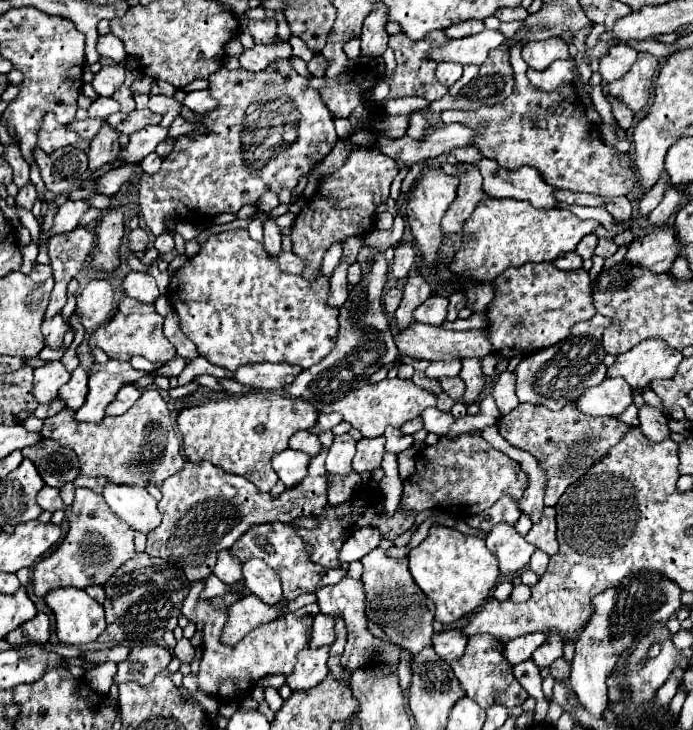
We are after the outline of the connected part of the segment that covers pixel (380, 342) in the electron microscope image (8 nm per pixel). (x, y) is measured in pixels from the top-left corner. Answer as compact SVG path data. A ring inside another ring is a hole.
M362 245L356 261L362 267L362 279L358 285L352 287L348 301L340 307L340 329L336 345L320 363L304 369L286 387L286 393L292 397L302 397L312 403L334 403L336 399L342 399L346 391L352 391L352 387L358 387L372 373L376 373L380 367L390 365L400 355L390 329L390 321L382 305L384 287L388 281L386 255L374 247Z

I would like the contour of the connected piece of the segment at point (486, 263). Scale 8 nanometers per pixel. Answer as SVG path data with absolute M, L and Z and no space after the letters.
M486 197L464 223L464 233L472 235L472 239L464 241L464 247L452 261L452 269L472 281L494 281L506 267L520 267L528 261L556 261L574 251L580 239L598 225L594 219L578 219L568 209L536 209L528 201Z

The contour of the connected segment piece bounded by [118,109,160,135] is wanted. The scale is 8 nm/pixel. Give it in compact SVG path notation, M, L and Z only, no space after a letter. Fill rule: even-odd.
M134 109L134 111L130 113L130 117L128 117L122 125L118 125L118 133L132 135L134 131L138 131L138 129L142 129L142 127L146 127L146 125L156 125L156 123L160 123L160 115L158 115L158 113L152 113L152 111L148 111L148 109L144 109L144 111Z

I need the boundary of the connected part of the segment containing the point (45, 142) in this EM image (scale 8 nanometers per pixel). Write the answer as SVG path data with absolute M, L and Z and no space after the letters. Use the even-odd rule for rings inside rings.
M48 113L44 117L44 123L42 123L42 129L40 129L40 141L38 141L38 147L42 151L52 153L60 147L76 145L78 141L80 141L80 135L76 135L76 131L68 129L68 125L58 123L52 113Z

